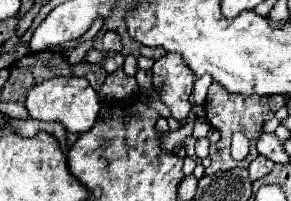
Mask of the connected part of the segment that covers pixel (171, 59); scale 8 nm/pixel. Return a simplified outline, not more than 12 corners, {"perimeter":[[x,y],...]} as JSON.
{"perimeter":[[177,54],[153,66],[153,88],[173,118],[191,112],[195,76]]}

